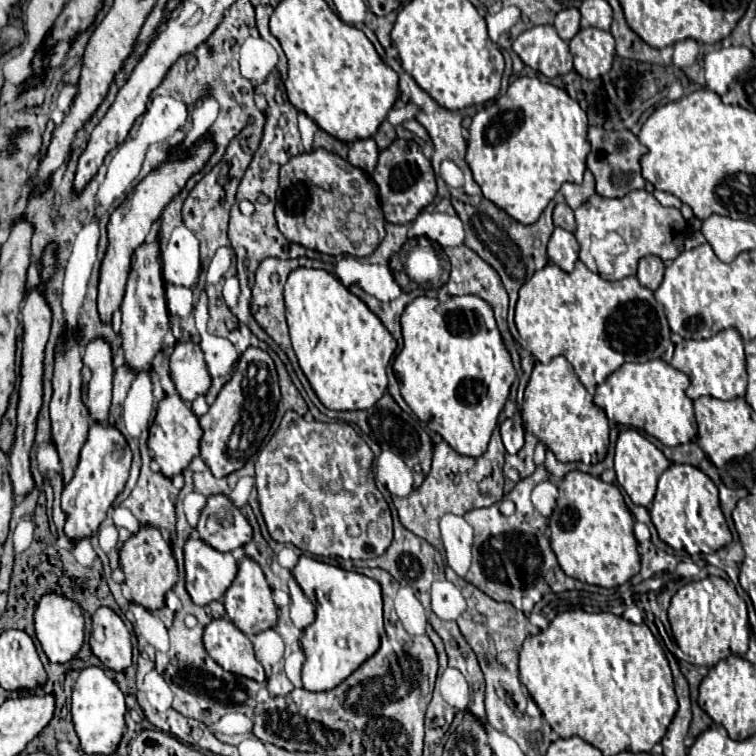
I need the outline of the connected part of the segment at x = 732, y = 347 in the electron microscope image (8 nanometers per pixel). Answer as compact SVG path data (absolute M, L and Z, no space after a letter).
M723 329L717 335L709 337L709 339L701 339L701 341L681 341L679 345L675 345L675 355L671 359L671 365L679 371L683 371L689 379L691 385L687 389L687 397L689 399L697 399L703 395L711 395L715 399L735 399L735 397L743 397L745 389L747 389L747 371L745 371L745 353L743 353L743 339L739 337L737 329Z

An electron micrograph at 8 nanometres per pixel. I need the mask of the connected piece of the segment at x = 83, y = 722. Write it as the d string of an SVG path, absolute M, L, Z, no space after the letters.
M87 667L79 673L71 697L71 715L73 715L75 733L85 753L111 755L117 751L125 729L125 711L127 711L125 695L117 687L117 683L103 673L103 669Z

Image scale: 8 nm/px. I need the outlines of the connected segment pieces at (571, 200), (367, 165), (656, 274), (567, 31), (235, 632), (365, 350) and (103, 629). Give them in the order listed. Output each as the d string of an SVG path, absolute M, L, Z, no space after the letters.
M585 171L585 179L581 185L575 185L575 183L565 183L561 187L561 195L565 197L567 205L571 209L577 209L581 203L585 203L591 195L595 193L595 179L589 171Z
M373 137L359 139L349 145L349 157L347 157L349 163L363 169L365 173L373 173L373 169L377 165L377 157L379 157L379 149L377 149Z
M643 257L639 261L639 271L637 271L637 279L643 287L655 291L661 281L663 281L663 271L665 271L665 265L659 257Z
M573 7L559 11L553 25L555 25L555 29L563 41L571 41L577 35L577 31L581 29L579 27L579 11Z
M215 619L205 627L205 649L225 671L265 681L263 665L253 655L253 645L229 619Z
M299 267L285 283L291 343L299 365L327 409L369 409L387 391L387 365L397 349L381 319L337 277L323 269Z
M99 607L93 615L91 651L113 671L125 671L131 665L131 635L115 611Z

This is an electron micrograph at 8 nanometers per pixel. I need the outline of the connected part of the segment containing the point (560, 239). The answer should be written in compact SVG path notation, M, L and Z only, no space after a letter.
M555 227L553 235L551 235L551 241L547 245L549 259L555 265L559 265L563 271L571 273L573 265L577 261L577 253L579 253L579 243L577 243L575 235L561 229L561 227Z

